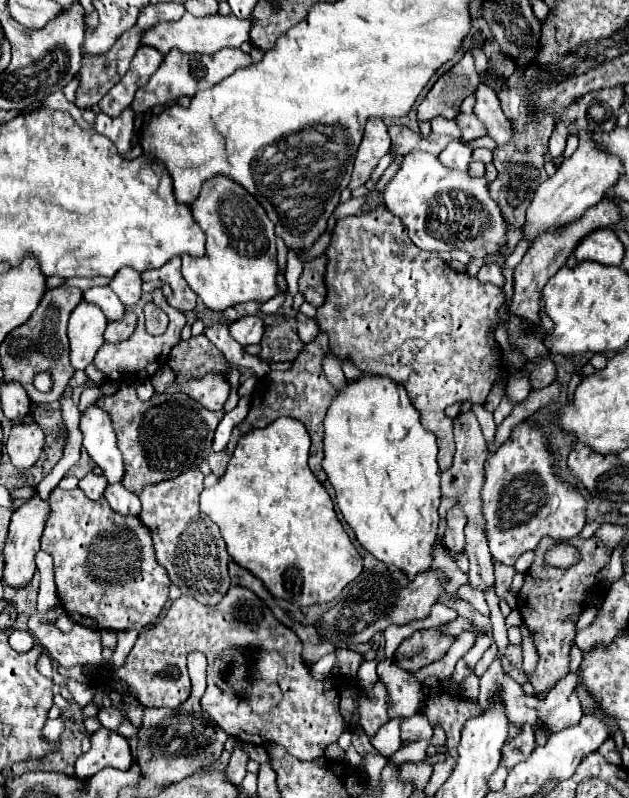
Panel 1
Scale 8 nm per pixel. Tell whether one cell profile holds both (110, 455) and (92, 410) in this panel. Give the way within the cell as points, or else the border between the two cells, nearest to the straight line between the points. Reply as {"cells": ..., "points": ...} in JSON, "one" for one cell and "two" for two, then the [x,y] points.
{"cells":"one","points":[[99,450]]}

